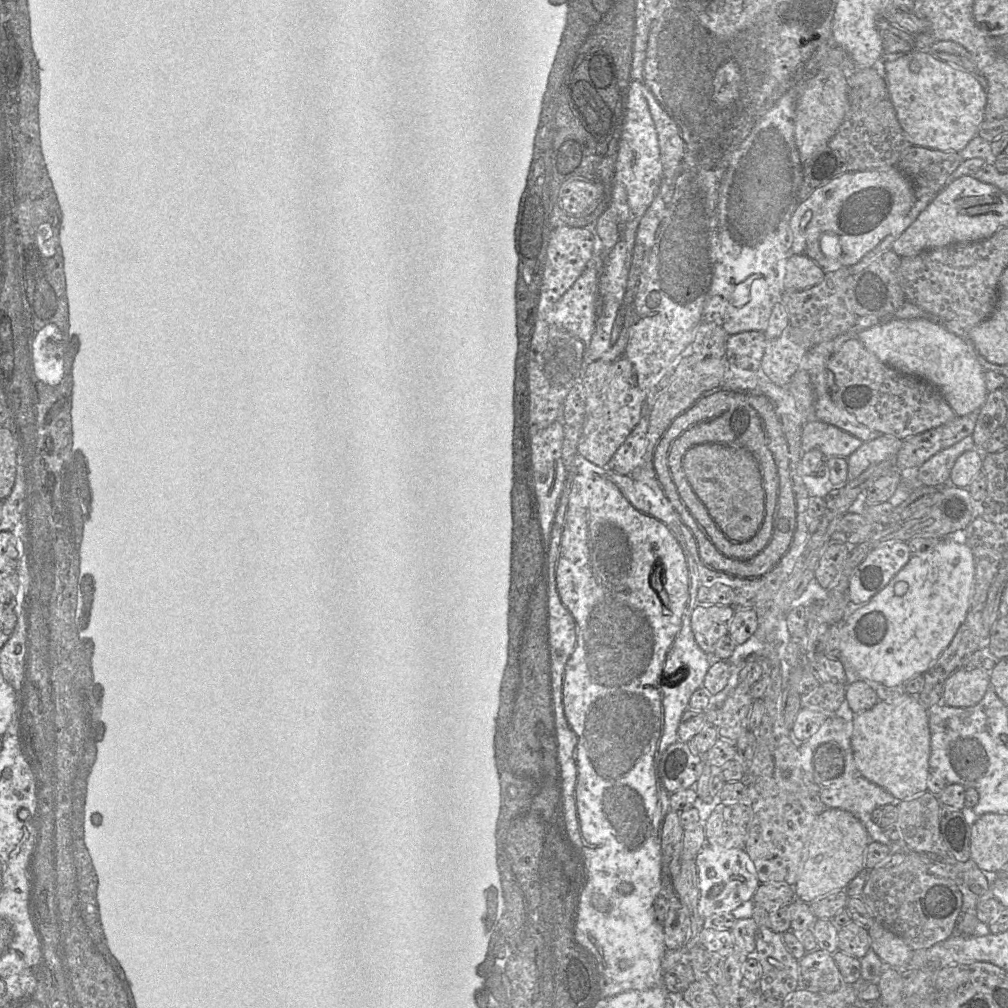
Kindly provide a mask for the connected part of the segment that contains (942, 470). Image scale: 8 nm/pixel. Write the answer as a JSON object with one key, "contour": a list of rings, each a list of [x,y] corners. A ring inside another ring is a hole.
{"contour":[[[972,435],[933,455],[918,468],[918,484],[943,487],[949,481],[957,458],[964,452],[975,449]]]}

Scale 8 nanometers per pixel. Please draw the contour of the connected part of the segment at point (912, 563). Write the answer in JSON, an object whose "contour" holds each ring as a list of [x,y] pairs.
{"contour":[[[945,537],[933,548],[922,553],[915,553],[911,556],[909,562],[896,574],[896,576],[882,589],[873,596],[866,604],[859,608],[848,618],[844,618],[841,627],[841,641],[839,660],[843,663],[849,663],[857,672],[862,680],[871,680],[885,686],[895,686],[903,684],[911,678],[924,675],[930,667],[936,662],[944,650],[950,645],[959,627],[965,621],[971,608],[972,597],[974,595],[975,584],[975,558],[971,548],[958,537]]]}

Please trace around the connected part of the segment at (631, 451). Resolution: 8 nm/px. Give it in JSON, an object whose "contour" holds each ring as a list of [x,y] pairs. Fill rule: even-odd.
{"contour":[[[641,417],[623,444],[618,448],[606,465],[619,475],[630,475],[640,464],[646,447],[649,417]]]}

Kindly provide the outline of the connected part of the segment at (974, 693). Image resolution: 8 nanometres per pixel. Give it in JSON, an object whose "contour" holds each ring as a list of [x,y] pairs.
{"contour":[[[960,667],[945,682],[942,703],[950,707],[974,706],[989,687],[990,676],[984,670]]]}

